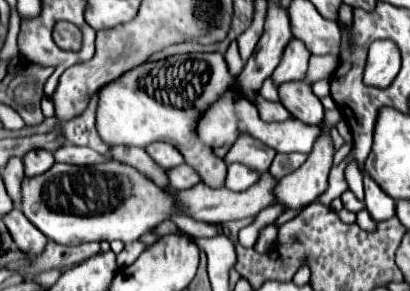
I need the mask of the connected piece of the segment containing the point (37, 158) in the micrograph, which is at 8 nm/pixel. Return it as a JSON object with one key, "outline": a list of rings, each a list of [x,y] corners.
{"outline":[[[32,151],[22,157],[26,167],[26,177],[36,177],[46,173],[54,165],[54,157],[48,151]]]}

